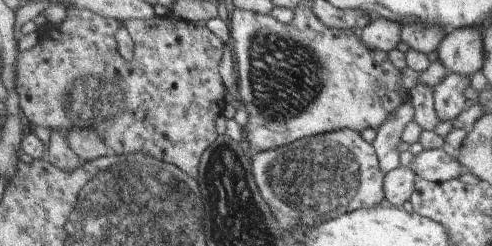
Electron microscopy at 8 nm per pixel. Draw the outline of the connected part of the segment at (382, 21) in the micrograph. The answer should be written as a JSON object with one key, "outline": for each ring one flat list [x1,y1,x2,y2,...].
{"outline":[[377,16,368,26,359,30,362,42,370,46,370,50,383,49,384,52,394,50,402,42,402,24]]}

